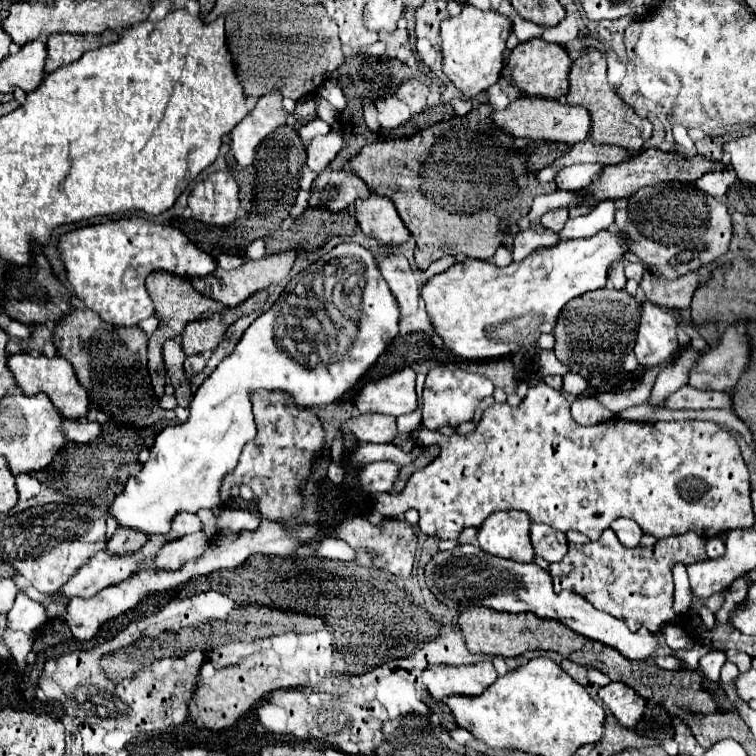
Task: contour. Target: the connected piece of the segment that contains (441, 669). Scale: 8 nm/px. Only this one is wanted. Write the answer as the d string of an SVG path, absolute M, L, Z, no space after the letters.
M491 661L471 665L433 665L423 671L423 683L435 701L447 695L479 695L497 679Z

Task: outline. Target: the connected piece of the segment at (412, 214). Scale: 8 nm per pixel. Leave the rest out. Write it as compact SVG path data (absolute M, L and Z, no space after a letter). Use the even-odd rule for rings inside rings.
M481 103L463 117L435 123L411 137L369 143L349 161L349 167L369 185L371 193L385 195L395 203L405 227L417 241L415 263L419 269L425 271L433 261L447 255L447 245L455 247L455 251L463 251L467 257L489 261L495 257L499 247L513 251L513 239L519 233L519 219L531 211L531 203L537 195L553 193L557 187L555 181L539 183L537 175L529 171L527 161L521 159L519 151L505 149L513 141L513 135L495 127L489 103ZM501 221L507 223L509 233L501 233Z

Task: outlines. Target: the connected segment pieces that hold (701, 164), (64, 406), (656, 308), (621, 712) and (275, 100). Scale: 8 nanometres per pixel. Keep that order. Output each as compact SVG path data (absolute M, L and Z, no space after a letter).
M649 147L643 153L637 153L635 157L631 157L629 161L605 167L605 171L601 173L601 177L585 189L585 191L591 193L587 205L593 205L595 201L601 201L601 199L631 197L641 187L655 185L655 183L661 183L661 181L697 181L699 177L703 177L709 171L723 171L723 169L729 169L729 165L723 165L721 161L717 161L717 163L707 161L701 155L695 155L695 157L687 159L687 157L683 157L679 153L673 153L673 151L665 153L665 151L657 149L657 147Z
M23 351L23 353L9 355L7 367L13 373L17 387L23 393L27 393L27 395L45 393L51 399L51 403L55 403L55 409L59 411L61 417L65 417L65 419L73 419L73 417L85 419L89 399L87 399L85 389L79 385L77 377L75 377L75 371L73 371L71 363L67 363L67 359L63 359L59 355L55 355L53 359L47 359L45 355L31 355L31 353Z
M651 301L643 303L643 315L635 341L635 355L643 371L663 365L677 351L679 343L675 329L677 321L665 313L661 305Z
M609 683L599 689L601 701L613 711L617 721L625 727L633 727L645 713L647 701L637 695L635 689L623 683Z
M279 89L259 97L255 109L231 131L231 151L241 167L249 167L255 161L257 147L269 133L289 123L289 113L281 107L281 101Z

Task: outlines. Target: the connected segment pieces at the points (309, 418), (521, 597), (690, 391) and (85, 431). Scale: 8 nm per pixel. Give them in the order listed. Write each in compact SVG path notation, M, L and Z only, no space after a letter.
M259 391L251 395L251 401L257 423L257 437L255 441L247 443L247 447L243 447L237 467L225 475L221 497L227 499L233 485L249 485L255 493L259 513L265 519L287 519L301 507L299 489L309 479L311 459L321 453L325 431L321 421L309 409L297 407L285 393Z
M457 545L453 551L439 551L425 567L425 575L431 593L451 609L475 605L507 613L531 611L537 617L561 621L575 633L621 651L627 659L647 659L657 649L657 639L645 627L633 633L623 621L611 617L609 613L597 611L575 593L563 591L561 595L555 595L549 571L543 571L537 563L519 563L493 557L477 545Z
M691 385L677 389L671 397L667 397L665 407L669 409L719 409L719 405L731 407L729 393L703 393Z
M67 421L65 423L65 433L71 441L79 443L79 445L87 445L91 441L95 441L101 433L103 433L103 425L97 421Z

